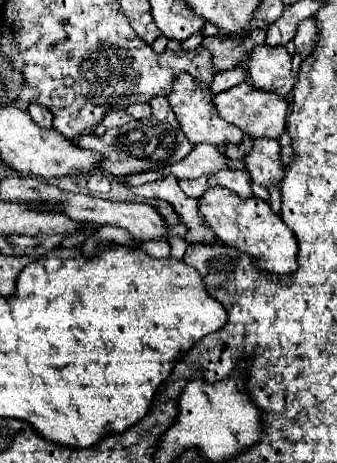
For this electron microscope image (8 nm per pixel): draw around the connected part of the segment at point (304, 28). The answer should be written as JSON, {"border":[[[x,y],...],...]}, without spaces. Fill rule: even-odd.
{"border":[[[308,18],[308,20],[302,20],[298,24],[298,30],[296,30],[296,36],[294,36],[294,44],[296,44],[296,52],[300,54],[300,58],[308,58],[312,48],[314,48],[314,40],[316,40],[316,24],[314,24],[314,18]]]}

